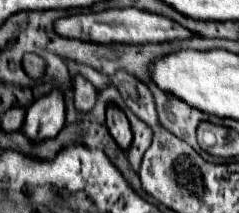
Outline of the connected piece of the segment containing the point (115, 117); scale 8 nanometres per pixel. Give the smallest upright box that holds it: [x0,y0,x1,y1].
[106,107,132,151]

